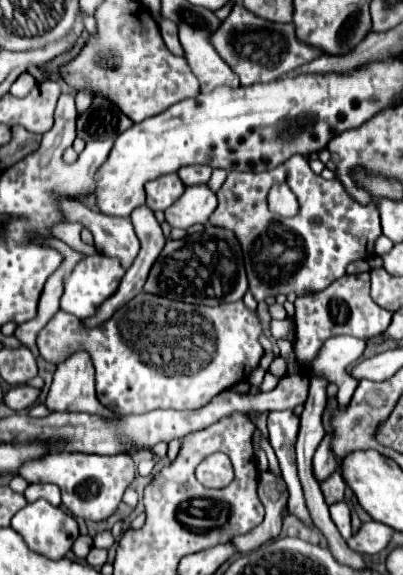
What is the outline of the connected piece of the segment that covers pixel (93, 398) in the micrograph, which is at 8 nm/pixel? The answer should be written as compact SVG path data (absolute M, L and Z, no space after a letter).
M77 352L71 358L67 358L63 364L57 366L53 384L49 388L49 394L43 402L51 412L87 412L87 414L99 414L101 418L113 418L117 416L113 410L105 408L95 394L95 370L91 364L89 354Z

